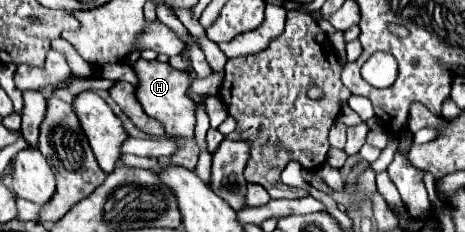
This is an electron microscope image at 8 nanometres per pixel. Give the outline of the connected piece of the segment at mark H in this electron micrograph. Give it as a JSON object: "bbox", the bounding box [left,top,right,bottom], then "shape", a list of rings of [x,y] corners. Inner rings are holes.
{"bbox":[133,58,195,140],"shape":[[[139,58],[133,64],[133,70],[135,70],[137,78],[139,78],[139,82],[135,86],[135,96],[137,96],[139,104],[143,106],[143,110],[151,118],[155,118],[157,122],[163,124],[167,136],[193,140],[193,132],[195,132],[195,104],[187,98],[187,88],[189,88],[189,82],[191,82],[187,72],[175,70],[167,62],[159,62],[159,60],[147,62],[143,58]]]}

